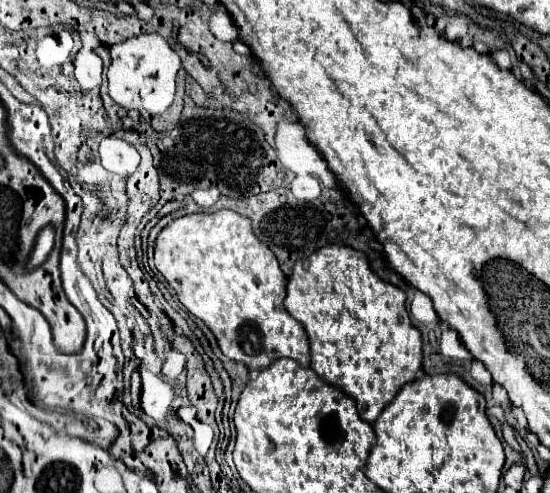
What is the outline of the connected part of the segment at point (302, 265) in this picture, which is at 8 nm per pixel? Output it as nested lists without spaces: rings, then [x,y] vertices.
[[[327,245],[317,253],[301,259],[293,267],[293,275],[287,283],[285,307],[307,331],[311,343],[311,369],[325,379],[325,383],[345,391],[357,403],[361,419],[371,425],[377,421],[385,405],[397,395],[397,391],[417,379],[423,365],[421,333],[411,325],[405,309],[405,293],[391,283],[381,281],[367,263],[365,253],[347,245]]]

